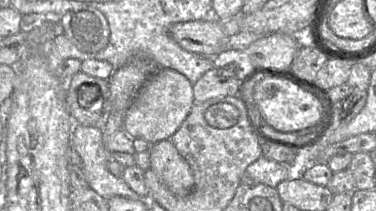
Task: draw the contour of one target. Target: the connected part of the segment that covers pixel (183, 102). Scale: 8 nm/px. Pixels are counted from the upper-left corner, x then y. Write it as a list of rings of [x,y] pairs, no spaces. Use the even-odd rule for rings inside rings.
[[[161,68],[139,91],[131,107],[123,118],[123,130],[133,139],[141,138],[150,145],[167,140],[179,129],[189,115],[194,104],[193,85],[186,76],[173,69]]]

